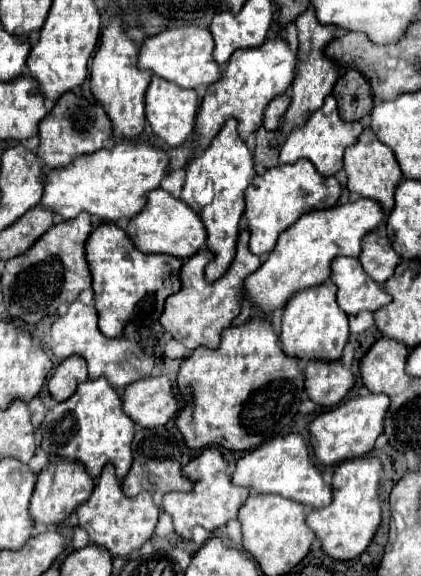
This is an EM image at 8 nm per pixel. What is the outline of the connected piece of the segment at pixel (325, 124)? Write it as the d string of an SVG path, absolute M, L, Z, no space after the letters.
M329 95L323 103L321 109L317 109L315 113L309 115L309 119L295 127L285 143L281 145L281 163L295 163L297 159L309 159L321 175L329 177L329 175L335 175L341 167L343 167L343 151L357 143L359 135L363 131L363 123L361 121L343 121L341 115L339 115L339 109L337 109L337 101L333 95Z

